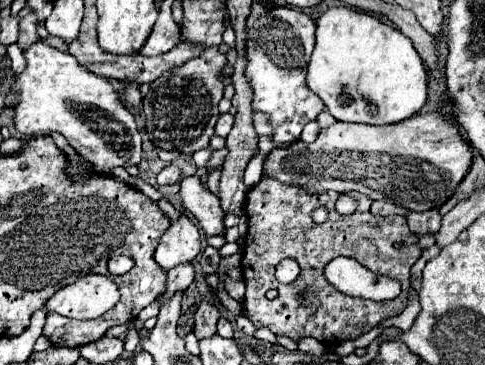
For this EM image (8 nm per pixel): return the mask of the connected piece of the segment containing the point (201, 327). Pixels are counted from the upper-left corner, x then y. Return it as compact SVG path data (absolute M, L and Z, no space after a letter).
M201 300L197 312L195 312L195 336L201 338L209 338L215 334L217 328L217 318L219 318L219 306L217 304L209 304L207 300Z

